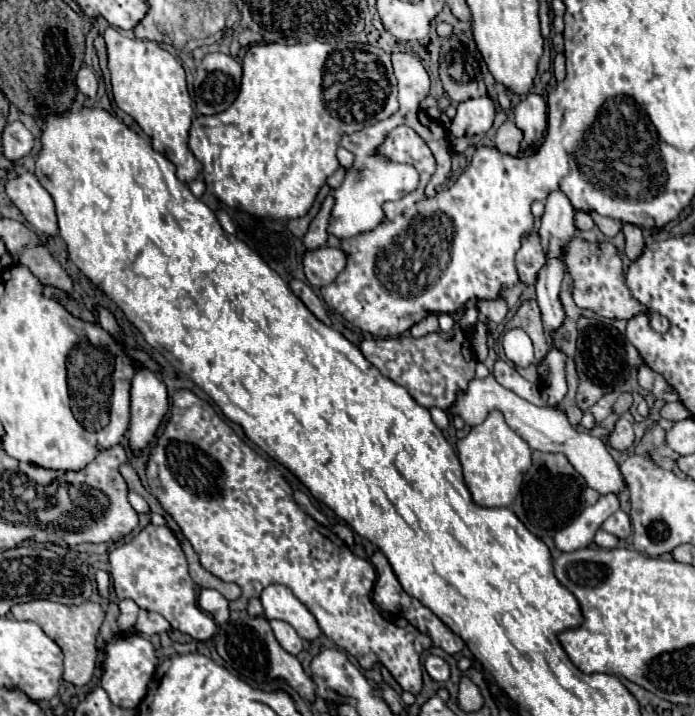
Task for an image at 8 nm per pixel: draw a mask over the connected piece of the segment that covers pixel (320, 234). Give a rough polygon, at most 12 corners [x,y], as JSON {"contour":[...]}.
{"contour":[[326,197],[320,213],[304,235],[308,249],[318,249],[328,243],[334,197]]}

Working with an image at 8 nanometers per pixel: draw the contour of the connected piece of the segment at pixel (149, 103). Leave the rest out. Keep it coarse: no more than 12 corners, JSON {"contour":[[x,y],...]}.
{"contour":[[106,29],[116,105],[190,183],[194,111],[182,65]]}

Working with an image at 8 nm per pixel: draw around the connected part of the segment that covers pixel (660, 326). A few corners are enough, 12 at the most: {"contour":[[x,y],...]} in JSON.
{"contour":[[652,313],[650,327],[656,333],[666,333],[670,321],[664,315]]}

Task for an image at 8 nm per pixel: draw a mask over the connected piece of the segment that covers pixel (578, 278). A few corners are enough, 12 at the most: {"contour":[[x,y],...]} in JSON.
{"contour":[[574,237],[564,265],[574,301],[626,321],[647,311],[632,297],[612,243]]}

